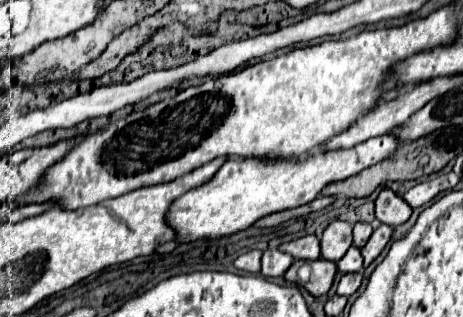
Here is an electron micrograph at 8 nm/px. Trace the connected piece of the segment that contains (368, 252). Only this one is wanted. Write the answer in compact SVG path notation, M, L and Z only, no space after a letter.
M380 224L380 226L372 232L368 244L362 248L364 266L368 266L368 264L384 250L384 246L386 246L388 240L390 240L390 236L392 236L392 228L390 228L390 226L384 226L384 224Z

